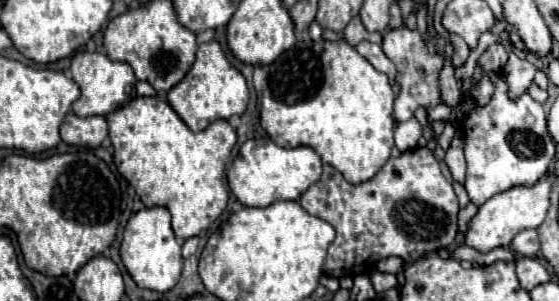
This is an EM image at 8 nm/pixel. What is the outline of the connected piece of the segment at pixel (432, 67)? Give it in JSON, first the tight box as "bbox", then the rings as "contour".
{"bbox":[383,25,469,121],"contour":[[[407,25],[399,29],[389,29],[383,37],[383,51],[385,55],[395,63],[397,67],[397,81],[401,85],[399,97],[395,99],[395,109],[393,117],[395,121],[407,121],[413,117],[413,113],[419,107],[435,107],[441,103],[441,87],[439,87],[439,73],[445,65],[445,47],[447,43],[453,45],[453,55],[451,55],[451,65],[459,67],[467,61],[469,57],[469,45],[455,33],[449,33],[449,39],[445,39],[441,33],[429,35],[423,39],[423,35],[417,29],[409,29]]]}

